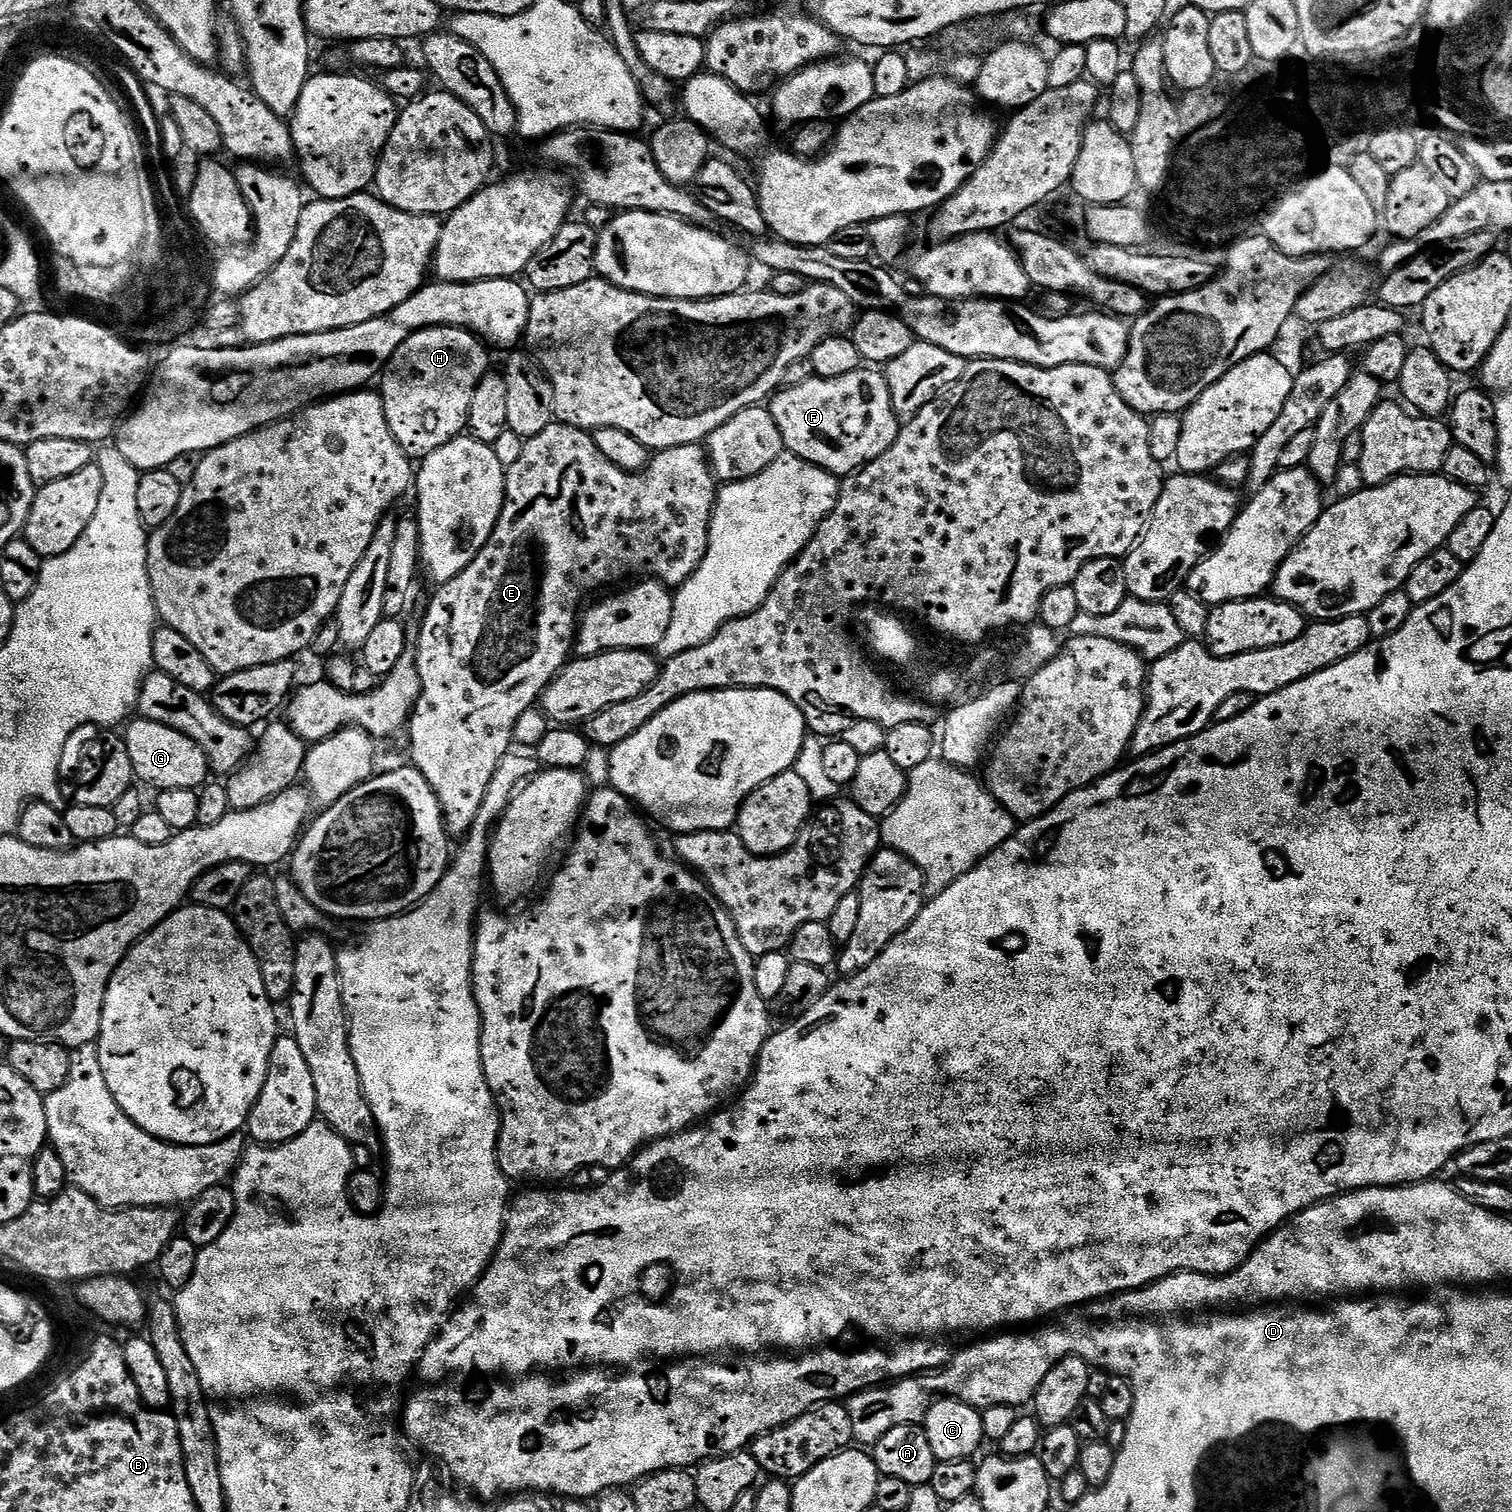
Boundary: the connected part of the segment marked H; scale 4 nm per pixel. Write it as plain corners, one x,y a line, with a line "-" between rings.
427,328
415,332
410,338
406,338
406,342
402,342
402,346
398,346
382,373
378,395
386,410
386,422
398,446
402,446
408,457
428,456
465,431
474,390
490,370
487,351
489,349
484,341
464,328

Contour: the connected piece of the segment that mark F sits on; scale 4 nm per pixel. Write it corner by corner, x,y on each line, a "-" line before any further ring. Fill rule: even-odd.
861,370
842,374
842,378
813,378
801,384
789,384
781,387
771,397
770,411
774,422
778,422
778,430
784,439
784,447
789,453
819,468
825,468
837,478
850,476
859,472
874,458
886,454
890,446
898,438
902,421
896,414
890,396
890,386
886,382
883,371

